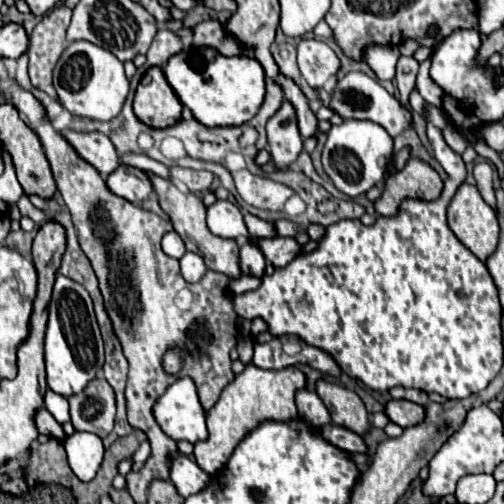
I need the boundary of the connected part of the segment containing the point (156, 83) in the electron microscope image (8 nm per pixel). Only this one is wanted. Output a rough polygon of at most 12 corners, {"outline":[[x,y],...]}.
{"outline":[[161,67],[135,91],[135,115],[153,129],[181,119],[183,105]]}

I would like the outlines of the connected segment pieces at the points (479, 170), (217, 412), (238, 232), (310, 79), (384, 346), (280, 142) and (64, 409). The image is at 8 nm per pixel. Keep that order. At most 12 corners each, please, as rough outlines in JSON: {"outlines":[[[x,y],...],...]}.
{"outlines":[[[475,165],[477,189],[487,205],[497,212],[491,187],[491,165]],[[245,365],[207,413],[195,461],[209,475],[265,421],[297,417],[297,367]],[[215,201],[207,209],[211,233],[249,237],[239,207]],[[317,39],[297,45],[299,71],[313,89],[337,75],[341,61]],[[441,197],[235,297],[371,389],[465,399],[501,371],[501,303]],[[283,99],[267,121],[269,153],[279,169],[303,149],[295,107]],[[45,395],[47,409],[61,425],[69,421],[67,399]]]}

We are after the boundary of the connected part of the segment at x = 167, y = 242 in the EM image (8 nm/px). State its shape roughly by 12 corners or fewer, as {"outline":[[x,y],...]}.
{"outline":[[167,231],[161,247],[169,257],[181,259],[185,243],[177,231]]}

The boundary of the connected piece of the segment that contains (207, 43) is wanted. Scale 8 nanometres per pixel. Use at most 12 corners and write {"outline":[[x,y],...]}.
{"outline":[[219,21],[195,25],[193,47],[211,47],[225,57],[245,49]]}

